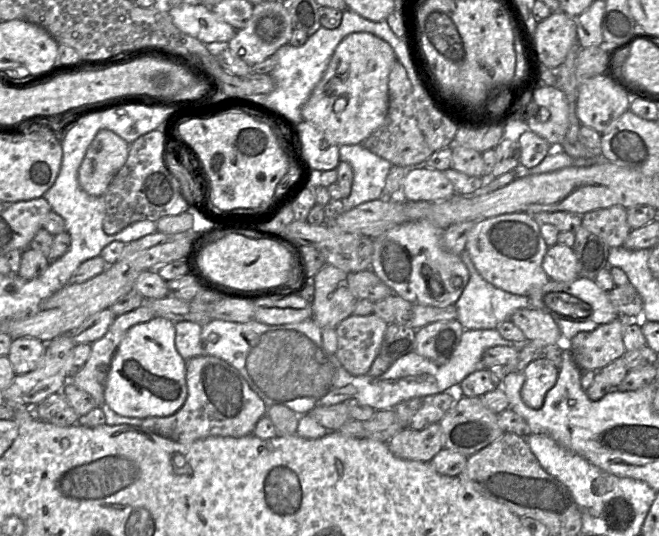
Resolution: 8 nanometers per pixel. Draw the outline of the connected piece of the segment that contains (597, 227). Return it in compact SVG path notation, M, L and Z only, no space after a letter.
M611 206L582 215L582 226L604 240L610 248L624 244L631 228L627 222L627 208Z

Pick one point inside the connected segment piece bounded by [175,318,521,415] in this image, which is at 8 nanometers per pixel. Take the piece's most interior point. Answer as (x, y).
(287, 364)

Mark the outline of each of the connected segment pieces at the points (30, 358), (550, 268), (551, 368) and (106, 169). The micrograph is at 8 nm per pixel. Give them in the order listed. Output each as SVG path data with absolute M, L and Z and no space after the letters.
M31 337L13 339L7 357L15 374L21 375L36 369L44 357L46 343Z
M555 244L544 256L542 267L549 279L570 282L579 277L578 262L572 247Z
M545 357L531 361L523 370L525 381L521 389L521 399L530 408L543 405L547 392L555 385L559 369Z
M109 129L97 132L78 169L80 187L92 196L103 196L128 158L130 144Z

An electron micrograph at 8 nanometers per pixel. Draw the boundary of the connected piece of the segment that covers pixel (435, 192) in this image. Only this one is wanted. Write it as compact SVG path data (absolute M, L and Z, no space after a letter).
M425 166L410 168L402 194L408 201L440 201L453 196L455 190L444 171Z

